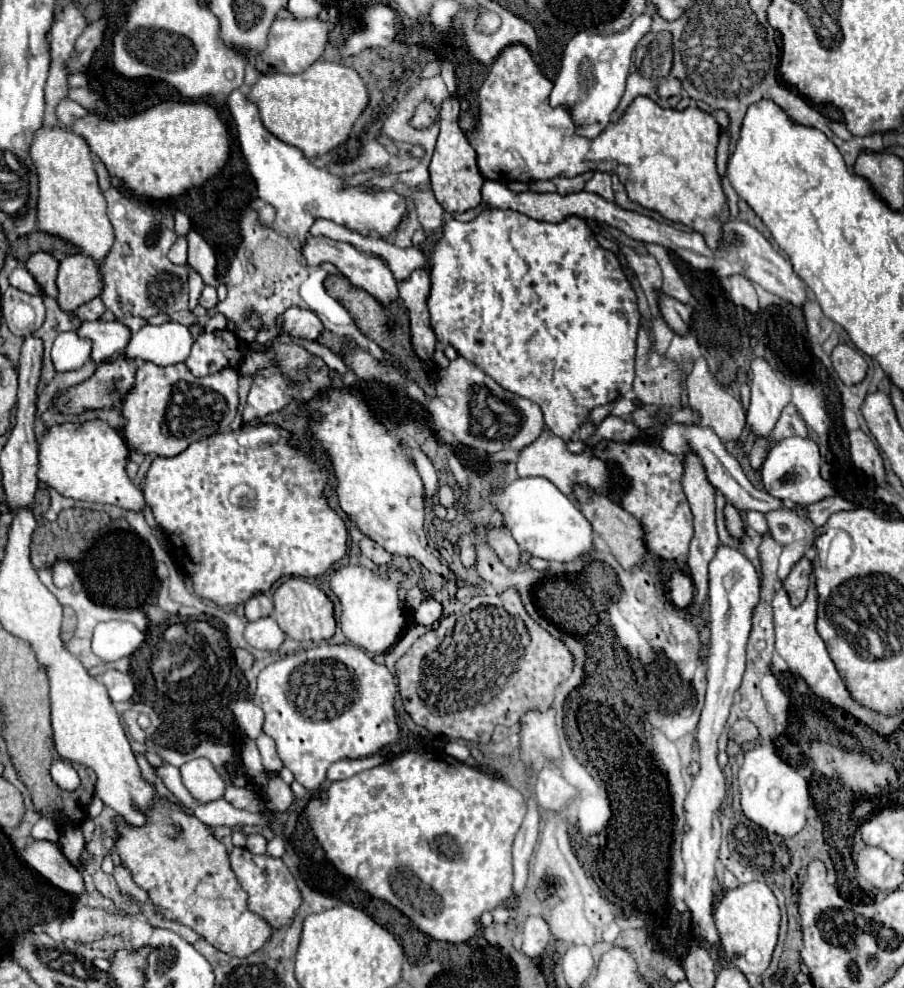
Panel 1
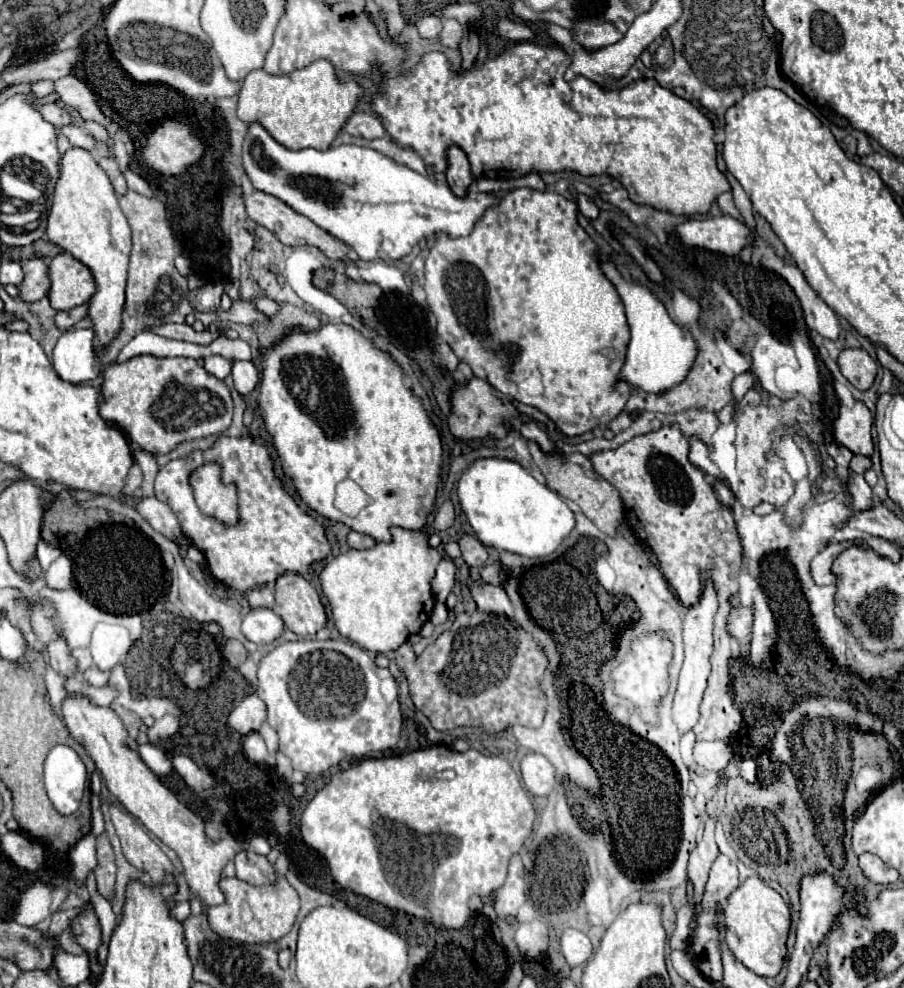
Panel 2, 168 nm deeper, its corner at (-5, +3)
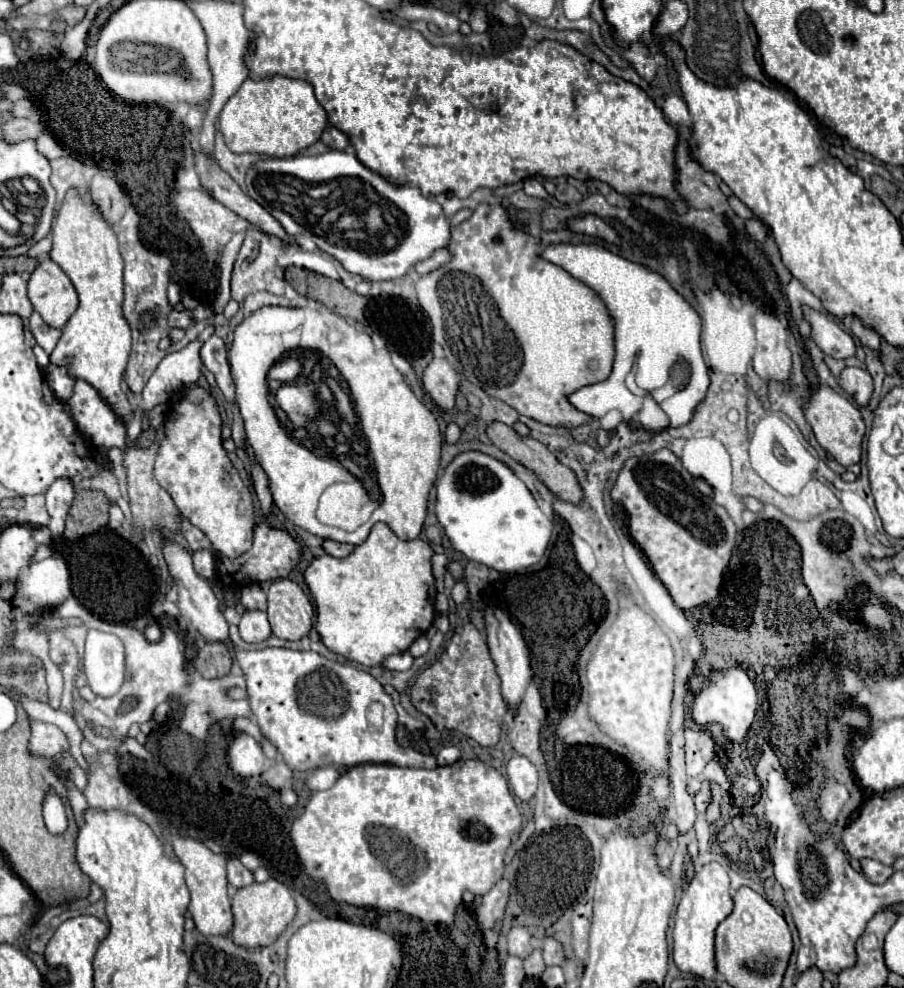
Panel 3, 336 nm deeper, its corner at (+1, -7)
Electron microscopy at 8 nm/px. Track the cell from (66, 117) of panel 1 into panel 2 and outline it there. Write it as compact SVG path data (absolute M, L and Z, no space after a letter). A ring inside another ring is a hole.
M45 104L45 106L41 106L41 116L43 116L47 122L51 122L53 126L65 126L65 124L71 122L71 120L69 120L69 114L67 114L65 110L61 110L59 106L55 106L55 104Z

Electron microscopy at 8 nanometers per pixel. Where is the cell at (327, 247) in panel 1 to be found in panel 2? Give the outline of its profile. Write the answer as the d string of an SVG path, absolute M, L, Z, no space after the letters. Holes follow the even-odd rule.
M253 190L251 194L245 194L243 200L245 200L247 216L249 216L251 220L255 220L257 224L265 226L267 230L271 230L283 244L287 244L287 246L305 246L305 244L309 244L309 246L315 246L315 248L323 250L329 258L335 258L335 260L339 260L339 258L349 258L349 256L351 256L351 254L349 254L349 248L347 248L343 242L339 242L337 238L333 238L329 232L325 232L323 228L319 228L317 224L313 224L313 222L307 220L305 216L297 214L295 210L291 210L291 208L289 208L285 202L281 202L279 198L275 198L275 196L271 196L271 194L265 194L265 192L259 192L259 190Z

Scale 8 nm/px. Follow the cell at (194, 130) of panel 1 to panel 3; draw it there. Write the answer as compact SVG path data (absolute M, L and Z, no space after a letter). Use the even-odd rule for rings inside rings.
M43 132L43 134L37 136L37 150L49 160L65 156L65 148L49 132Z

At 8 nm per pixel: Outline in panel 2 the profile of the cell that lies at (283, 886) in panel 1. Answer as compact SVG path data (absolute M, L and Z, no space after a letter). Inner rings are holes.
M239 852L235 856L235 870L239 880L245 880L255 886L271 884L275 880L273 864L269 864L265 856L259 856L253 852Z

